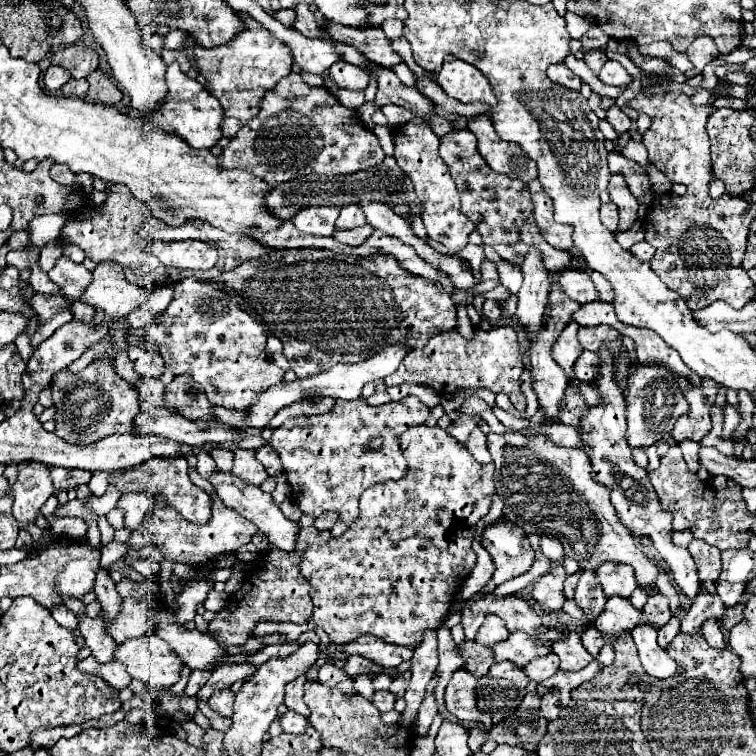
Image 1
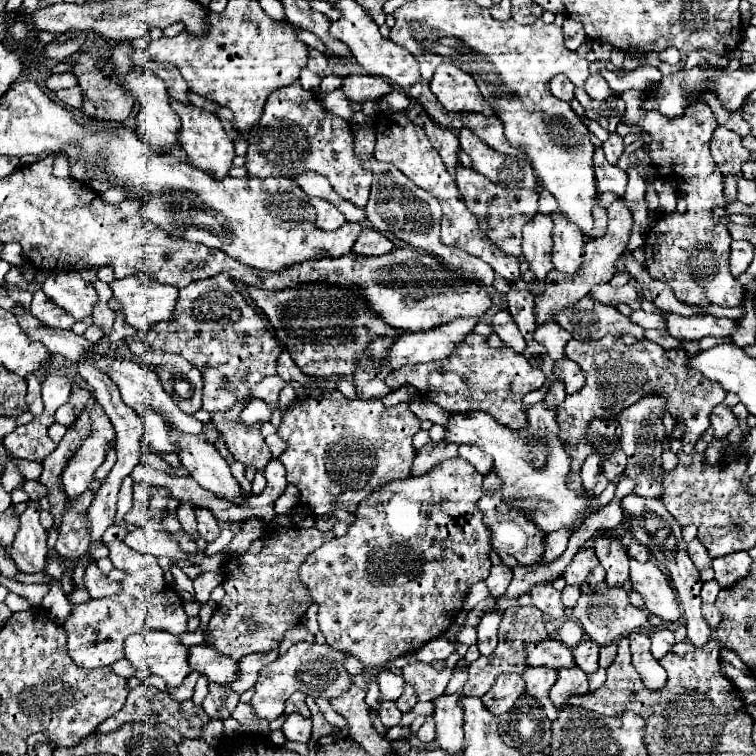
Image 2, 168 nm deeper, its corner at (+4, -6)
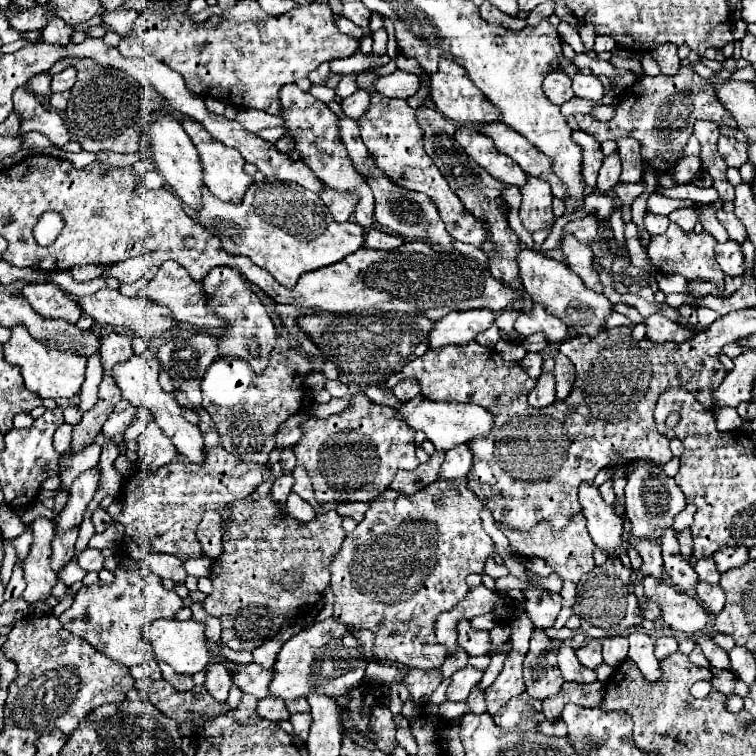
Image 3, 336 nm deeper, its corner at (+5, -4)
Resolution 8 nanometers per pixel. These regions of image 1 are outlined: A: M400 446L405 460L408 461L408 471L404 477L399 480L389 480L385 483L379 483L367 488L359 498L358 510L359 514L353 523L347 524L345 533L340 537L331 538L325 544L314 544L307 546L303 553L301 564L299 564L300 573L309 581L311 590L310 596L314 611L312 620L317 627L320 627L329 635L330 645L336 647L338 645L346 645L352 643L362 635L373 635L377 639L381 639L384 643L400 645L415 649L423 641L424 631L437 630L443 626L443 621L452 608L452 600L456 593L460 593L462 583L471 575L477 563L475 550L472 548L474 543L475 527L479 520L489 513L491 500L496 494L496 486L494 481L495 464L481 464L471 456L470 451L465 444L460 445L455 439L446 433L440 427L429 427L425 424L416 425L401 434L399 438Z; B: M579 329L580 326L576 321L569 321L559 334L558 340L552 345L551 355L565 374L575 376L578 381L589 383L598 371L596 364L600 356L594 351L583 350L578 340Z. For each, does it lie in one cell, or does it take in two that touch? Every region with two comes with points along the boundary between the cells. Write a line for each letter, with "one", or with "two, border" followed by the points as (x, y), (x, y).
A: one
B: two, border (584, 350), (574, 361), (571, 371), (572, 375)

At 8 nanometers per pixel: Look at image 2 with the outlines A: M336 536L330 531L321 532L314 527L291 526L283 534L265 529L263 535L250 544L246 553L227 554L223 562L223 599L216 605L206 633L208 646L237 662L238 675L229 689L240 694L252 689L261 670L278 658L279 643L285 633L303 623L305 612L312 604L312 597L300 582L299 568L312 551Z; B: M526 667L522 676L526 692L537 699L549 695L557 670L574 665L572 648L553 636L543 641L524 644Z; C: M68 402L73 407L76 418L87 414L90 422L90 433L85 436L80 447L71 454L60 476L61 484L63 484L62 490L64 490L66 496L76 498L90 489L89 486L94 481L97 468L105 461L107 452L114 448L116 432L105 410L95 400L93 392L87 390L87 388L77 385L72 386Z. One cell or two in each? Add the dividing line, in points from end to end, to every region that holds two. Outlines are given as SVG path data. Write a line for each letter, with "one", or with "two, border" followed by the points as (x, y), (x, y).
A: two, border (276, 650), (251, 652), (244, 655), (237, 662)
B: two, border (528, 666), (543, 665), (556, 670)
C: one

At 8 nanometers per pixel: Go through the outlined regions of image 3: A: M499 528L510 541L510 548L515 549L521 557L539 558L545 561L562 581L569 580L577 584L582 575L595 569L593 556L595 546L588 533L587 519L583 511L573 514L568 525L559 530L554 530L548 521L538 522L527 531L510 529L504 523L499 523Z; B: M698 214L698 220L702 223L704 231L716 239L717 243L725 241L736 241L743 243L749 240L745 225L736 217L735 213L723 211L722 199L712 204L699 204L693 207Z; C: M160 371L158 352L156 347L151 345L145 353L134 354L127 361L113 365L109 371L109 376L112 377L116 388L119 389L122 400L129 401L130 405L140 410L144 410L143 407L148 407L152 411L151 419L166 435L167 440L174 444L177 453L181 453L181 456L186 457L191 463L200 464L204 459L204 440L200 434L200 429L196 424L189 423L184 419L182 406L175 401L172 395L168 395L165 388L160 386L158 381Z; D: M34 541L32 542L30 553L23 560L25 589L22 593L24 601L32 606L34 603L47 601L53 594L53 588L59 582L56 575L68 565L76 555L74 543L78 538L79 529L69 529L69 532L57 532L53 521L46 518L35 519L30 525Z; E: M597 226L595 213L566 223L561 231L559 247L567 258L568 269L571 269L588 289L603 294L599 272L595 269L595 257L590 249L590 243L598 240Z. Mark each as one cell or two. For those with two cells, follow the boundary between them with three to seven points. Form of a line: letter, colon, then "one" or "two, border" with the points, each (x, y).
A: one
B: two, border (721, 207), (716, 212), (716, 217), (730, 239)
C: one
D: two, border (56, 531), (52, 539), (52, 555), (50, 558), (50, 567), (56, 574)
E: two, border (562, 238), (570, 234), (589, 244)

